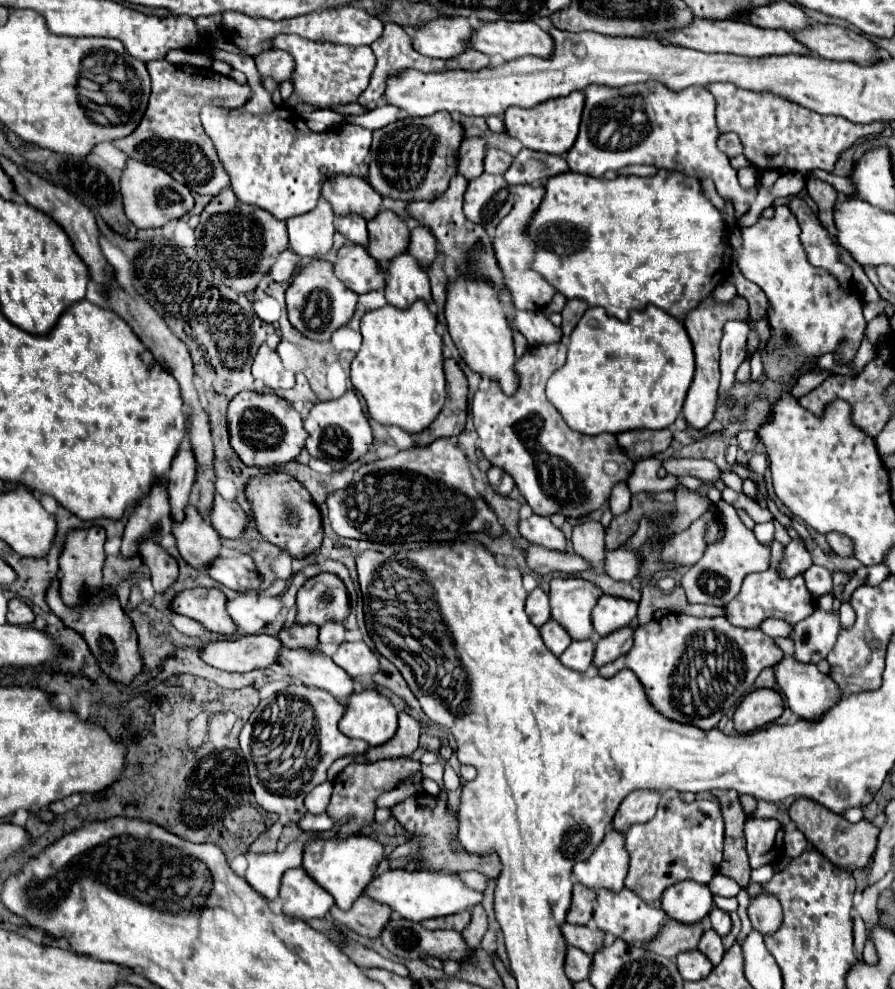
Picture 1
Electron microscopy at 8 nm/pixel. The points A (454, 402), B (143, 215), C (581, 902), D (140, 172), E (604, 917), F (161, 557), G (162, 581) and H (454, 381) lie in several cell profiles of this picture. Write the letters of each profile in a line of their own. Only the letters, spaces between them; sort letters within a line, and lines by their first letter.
A H
B D
C
E
F G

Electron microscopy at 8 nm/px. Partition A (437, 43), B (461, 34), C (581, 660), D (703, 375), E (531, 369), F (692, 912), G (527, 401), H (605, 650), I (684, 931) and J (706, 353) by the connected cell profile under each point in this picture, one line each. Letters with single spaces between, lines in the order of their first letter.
A B
C
D J
E G
F
H
I

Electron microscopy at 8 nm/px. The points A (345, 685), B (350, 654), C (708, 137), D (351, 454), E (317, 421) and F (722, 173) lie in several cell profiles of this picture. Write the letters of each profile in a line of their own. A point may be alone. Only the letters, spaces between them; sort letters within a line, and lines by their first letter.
A
B
C F
D E

